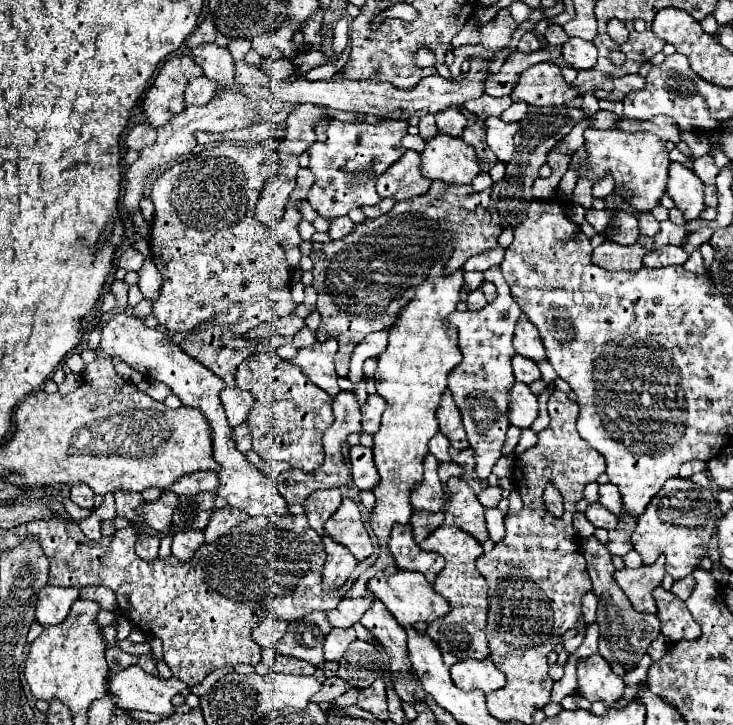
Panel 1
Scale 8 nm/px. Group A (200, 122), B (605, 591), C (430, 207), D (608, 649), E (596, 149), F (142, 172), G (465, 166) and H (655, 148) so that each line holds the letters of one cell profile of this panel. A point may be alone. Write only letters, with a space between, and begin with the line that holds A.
A F
B D
C
E H
G

